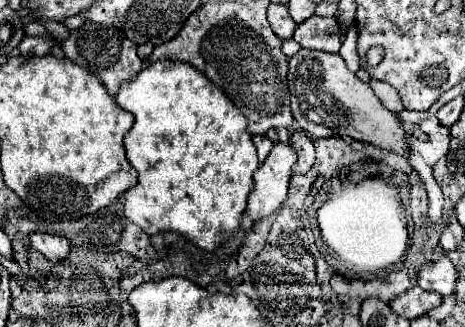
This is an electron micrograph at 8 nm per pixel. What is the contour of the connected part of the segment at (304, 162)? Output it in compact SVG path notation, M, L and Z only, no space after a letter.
M292 131L292 147L298 151L298 163L296 163L294 171L298 171L298 173L310 171L310 167L314 165L314 159L316 159L312 141L302 131Z

